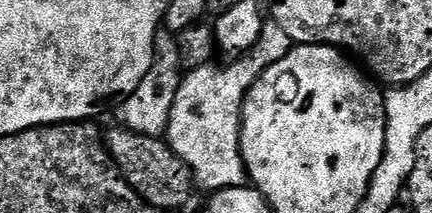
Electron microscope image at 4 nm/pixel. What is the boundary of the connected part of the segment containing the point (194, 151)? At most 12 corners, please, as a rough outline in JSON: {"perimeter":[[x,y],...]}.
{"perimeter":[[265,23],[225,68],[183,77],[166,142],[208,190],[249,183],[246,94],[294,47]]}

